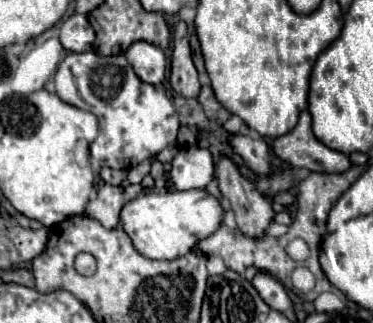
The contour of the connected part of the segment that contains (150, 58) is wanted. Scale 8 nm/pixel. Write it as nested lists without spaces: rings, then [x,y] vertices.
[[[135,42],[127,52],[125,58],[133,66],[135,74],[149,84],[161,84],[165,78],[165,54],[161,48],[149,42]]]

